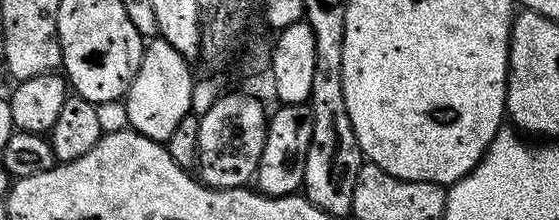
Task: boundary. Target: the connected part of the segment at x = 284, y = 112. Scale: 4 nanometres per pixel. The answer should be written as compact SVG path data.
M283 104L274 113L270 113L263 154L253 179L256 185L259 183L259 192L265 196L289 196L302 189L305 158L308 156L312 132L313 118L310 105Z

